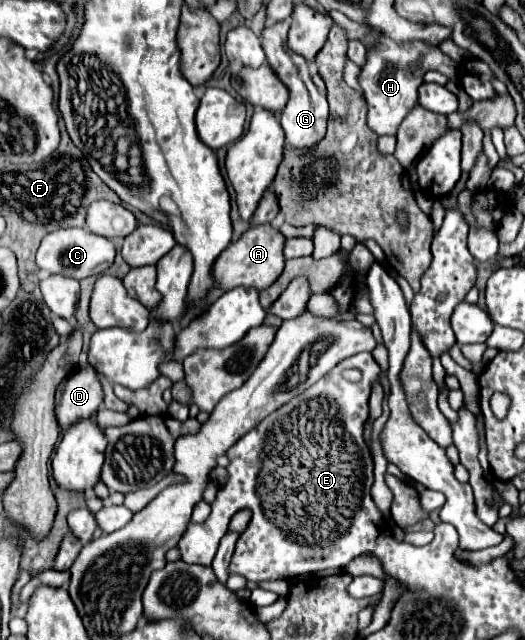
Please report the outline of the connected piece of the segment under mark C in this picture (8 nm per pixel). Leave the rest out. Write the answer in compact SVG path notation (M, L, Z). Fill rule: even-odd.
M60 228L56 232L50 232L44 236L38 252L36 252L36 264L46 274L64 274L76 280L82 280L92 274L100 274L114 262L116 250L112 240L92 234L84 228Z

